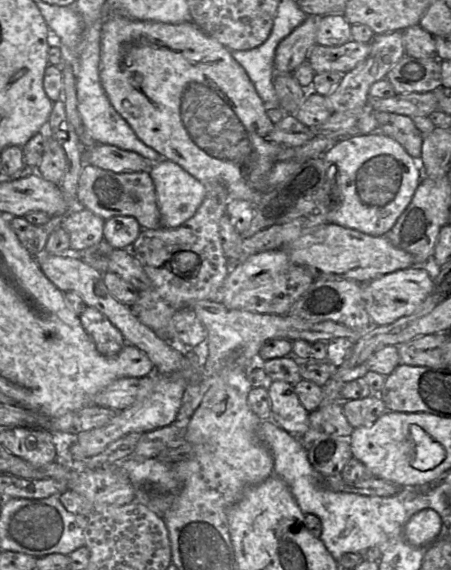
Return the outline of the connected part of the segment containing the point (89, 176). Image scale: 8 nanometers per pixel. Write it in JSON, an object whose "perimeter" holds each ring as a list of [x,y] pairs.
{"perimeter":[[[84,163],[77,186],[78,206],[105,220],[114,216],[132,216],[142,229],[162,228],[156,190],[149,172],[116,173]]]}

